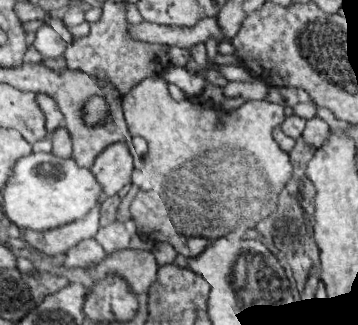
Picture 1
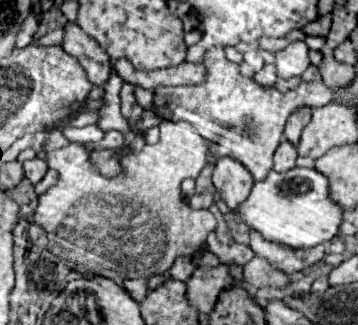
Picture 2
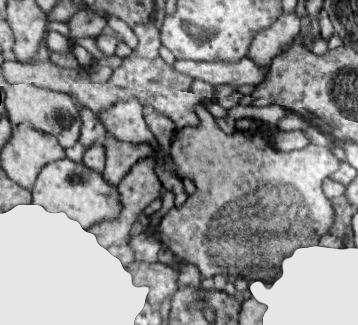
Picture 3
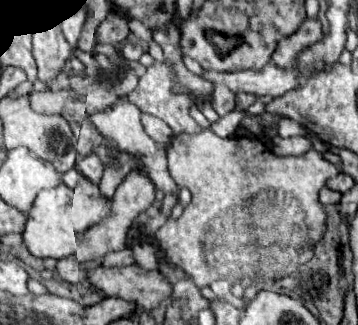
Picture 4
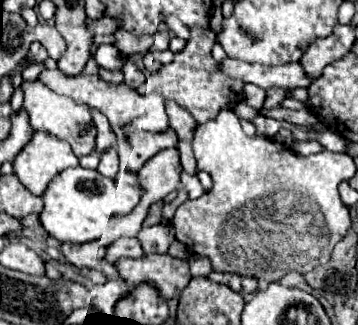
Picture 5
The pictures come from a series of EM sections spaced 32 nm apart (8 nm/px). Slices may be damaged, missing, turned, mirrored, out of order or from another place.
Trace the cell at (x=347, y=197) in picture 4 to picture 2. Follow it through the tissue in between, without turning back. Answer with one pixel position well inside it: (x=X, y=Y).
(x=9, y=173)

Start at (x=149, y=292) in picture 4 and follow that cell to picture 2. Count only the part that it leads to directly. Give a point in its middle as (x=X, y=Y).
(x=202, y=287)

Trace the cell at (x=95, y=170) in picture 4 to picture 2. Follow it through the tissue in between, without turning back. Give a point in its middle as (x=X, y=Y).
(x=285, y=156)

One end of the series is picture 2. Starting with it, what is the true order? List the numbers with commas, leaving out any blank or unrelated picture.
2, 1, 5, 3, 4

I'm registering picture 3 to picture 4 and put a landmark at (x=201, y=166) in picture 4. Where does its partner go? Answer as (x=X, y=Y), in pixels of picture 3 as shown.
(x=204, y=160)

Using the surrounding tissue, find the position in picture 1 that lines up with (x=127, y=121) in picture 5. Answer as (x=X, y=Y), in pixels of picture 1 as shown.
(x=74, y=102)

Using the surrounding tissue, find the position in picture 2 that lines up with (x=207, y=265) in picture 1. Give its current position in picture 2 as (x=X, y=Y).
(x=123, y=309)

